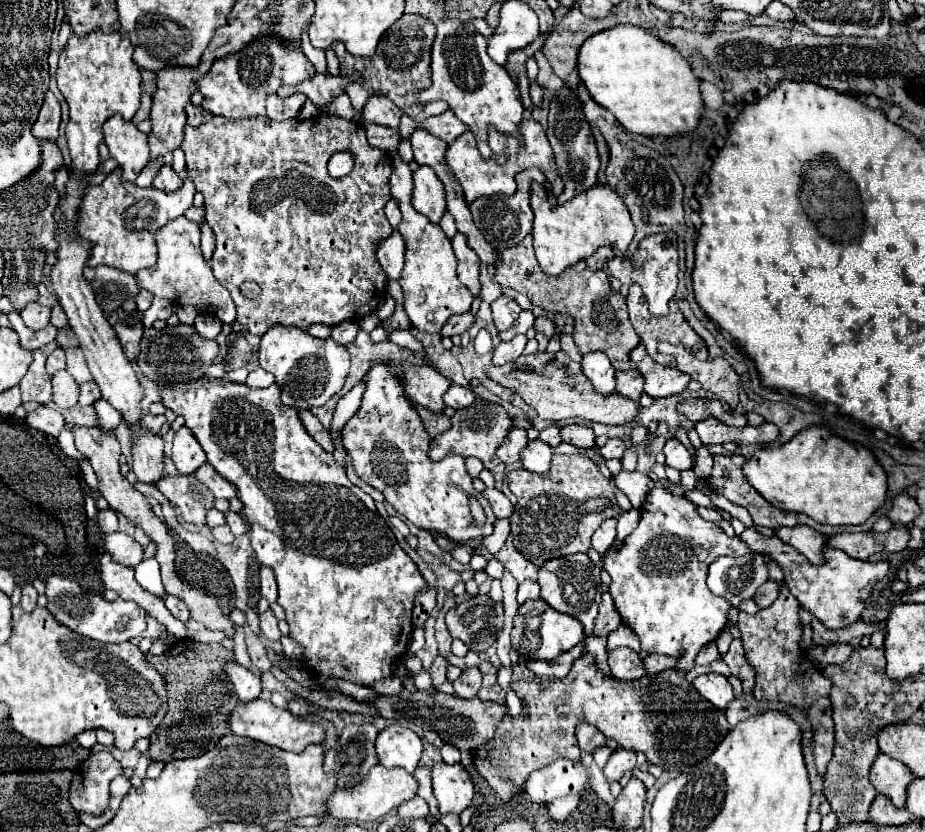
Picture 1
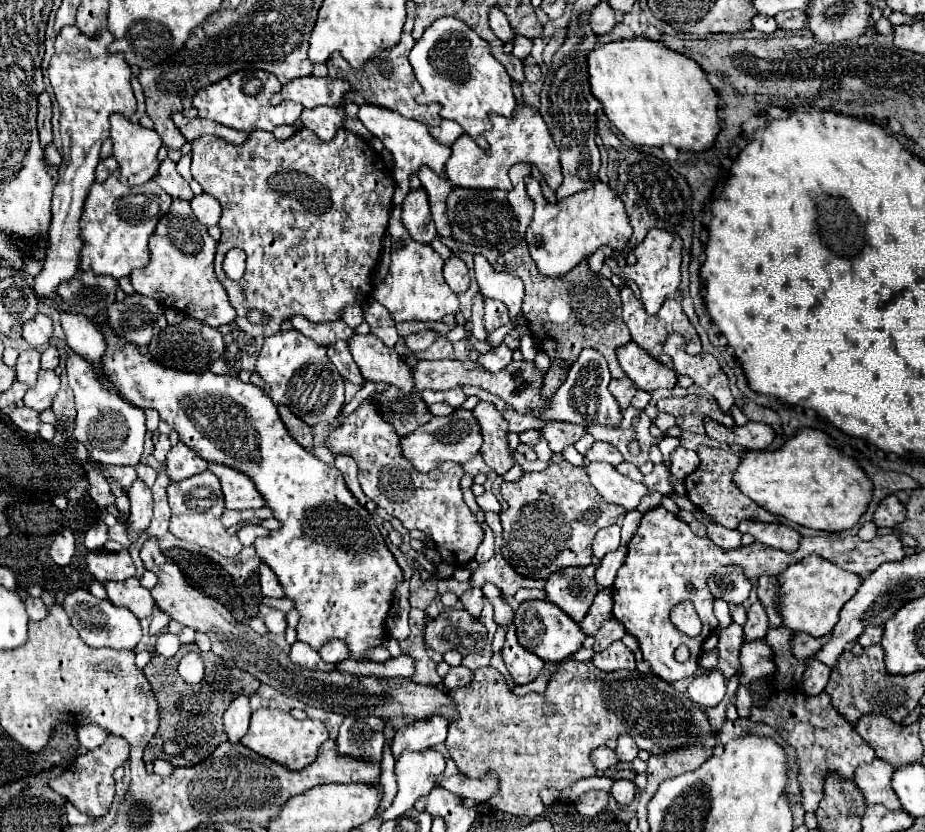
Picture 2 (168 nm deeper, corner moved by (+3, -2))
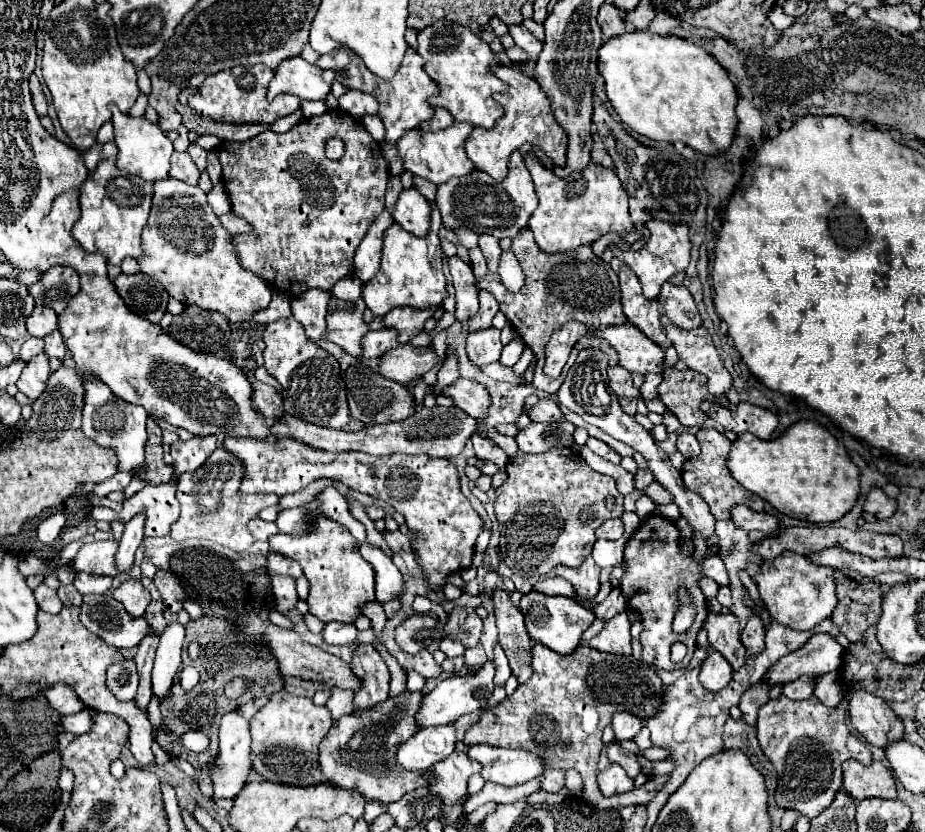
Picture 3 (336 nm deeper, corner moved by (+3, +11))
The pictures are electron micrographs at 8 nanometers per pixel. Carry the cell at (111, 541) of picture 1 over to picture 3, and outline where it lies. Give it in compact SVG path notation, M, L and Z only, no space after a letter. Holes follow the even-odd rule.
M100 540L82 544L78 550L72 568L76 572L88 572L88 574L110 574L116 576L116 564L114 554L118 550L118 544L114 540Z

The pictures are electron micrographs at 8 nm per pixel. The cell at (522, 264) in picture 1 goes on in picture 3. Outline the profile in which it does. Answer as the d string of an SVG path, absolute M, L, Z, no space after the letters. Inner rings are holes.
M528 228L520 230L520 234L512 240L512 252L518 258L520 266L524 268L524 286L518 292L506 290L502 286L502 280L498 276L498 266L503 250L500 241L494 236L482 234L479 237L478 245L483 252L487 262L487 274L478 280L478 288L488 290L494 294L494 298L500 304L500 312L508 318L510 326L520 334L524 344L530 346L534 352L538 364L534 370L534 386L544 392L556 392L560 384L564 382L568 368L574 364L578 352L584 348L602 350L608 356L608 364L618 364L618 354L614 348L610 348L606 342L596 337L582 337L574 346L570 360L566 362L560 378L548 378L542 372L544 366L544 348L550 340L550 334L564 326L568 320L584 320L584 324L596 324L596 326L612 326L612 324L624 324L626 316L622 312L620 304L620 288L618 288L618 276L610 268L608 262L598 258L590 246L580 246L578 250L570 250L566 254L546 254L538 248L532 232Z

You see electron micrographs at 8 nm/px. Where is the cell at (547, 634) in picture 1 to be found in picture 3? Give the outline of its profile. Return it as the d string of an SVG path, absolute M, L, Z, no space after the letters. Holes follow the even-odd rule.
M530 592L530 594L522 596L520 612L524 614L524 622L526 622L530 638L544 644L544 646L548 646L550 650L554 650L558 654L572 654L578 648L584 630L596 618L590 608L582 606L580 602L576 602L572 598L546 596L546 594L540 594L540 592Z

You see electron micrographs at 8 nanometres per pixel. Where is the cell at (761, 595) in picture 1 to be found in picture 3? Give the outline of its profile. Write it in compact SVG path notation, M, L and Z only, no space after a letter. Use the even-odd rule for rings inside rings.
M750 616L746 628L740 634L740 640L748 654L760 654L764 646L764 624L758 616Z

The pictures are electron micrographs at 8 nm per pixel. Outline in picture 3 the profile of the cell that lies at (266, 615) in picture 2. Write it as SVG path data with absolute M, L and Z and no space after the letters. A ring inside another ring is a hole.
M272 576L272 590L276 596L276 610L288 612L296 606L298 594L296 594L296 580L286 576Z

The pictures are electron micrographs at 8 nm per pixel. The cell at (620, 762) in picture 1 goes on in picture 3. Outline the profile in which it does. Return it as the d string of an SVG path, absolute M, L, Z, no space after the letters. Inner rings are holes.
M618 712L612 718L612 728L616 732L616 742L620 742L620 740L632 740L640 732L642 720L638 720L638 716L634 716L634 714Z

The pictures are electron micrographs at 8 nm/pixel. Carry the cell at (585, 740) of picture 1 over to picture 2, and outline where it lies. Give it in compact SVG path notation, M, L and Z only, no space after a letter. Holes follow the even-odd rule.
M598 747L598 749L592 751L590 761L592 761L594 767L598 769L598 773L602 773L604 769L616 765L616 755L614 755L614 751L608 749L608 747Z

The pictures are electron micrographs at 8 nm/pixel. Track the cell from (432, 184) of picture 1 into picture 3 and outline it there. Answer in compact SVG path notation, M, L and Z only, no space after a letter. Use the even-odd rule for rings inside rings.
M416 188L402 190L400 198L394 206L392 218L406 232L410 232L414 236L426 236L428 226L430 226L430 206Z

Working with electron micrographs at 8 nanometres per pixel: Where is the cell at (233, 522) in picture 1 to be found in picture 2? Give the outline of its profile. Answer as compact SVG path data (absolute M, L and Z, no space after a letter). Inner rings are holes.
M246 525L246 527L238 529L236 535L238 535L238 539L240 539L242 545L252 545L256 537L260 537L260 535L268 535L268 531L266 531L262 525Z

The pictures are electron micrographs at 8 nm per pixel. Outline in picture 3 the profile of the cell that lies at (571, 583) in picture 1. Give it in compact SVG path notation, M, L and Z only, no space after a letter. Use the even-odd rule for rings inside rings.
M592 556L586 558L578 568L558 566L556 576L572 582L582 598L594 598L600 590L600 566L594 562Z

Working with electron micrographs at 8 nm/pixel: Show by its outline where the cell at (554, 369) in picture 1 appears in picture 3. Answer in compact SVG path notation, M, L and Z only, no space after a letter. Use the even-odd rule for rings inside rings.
M402 344L378 358L378 374L400 384L410 384L422 378L436 364L436 352L412 344Z

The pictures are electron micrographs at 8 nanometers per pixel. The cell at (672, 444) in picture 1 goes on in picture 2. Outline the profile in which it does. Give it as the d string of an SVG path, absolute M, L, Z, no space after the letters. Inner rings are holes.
M682 445L674 449L670 461L672 461L672 463L670 463L670 471L672 471L672 475L678 477L678 479L682 479L682 481L684 481L686 475L690 475L690 473L698 467L698 463L700 463L696 451L684 449Z

